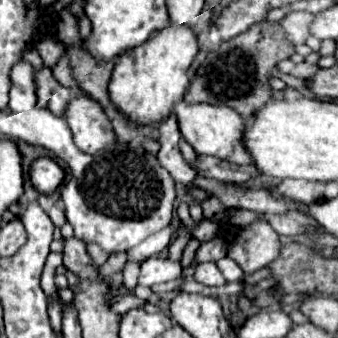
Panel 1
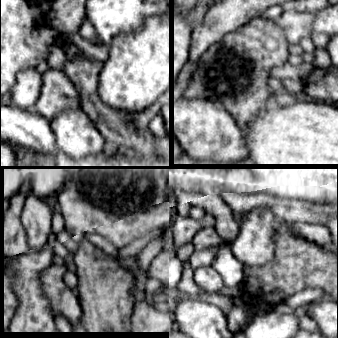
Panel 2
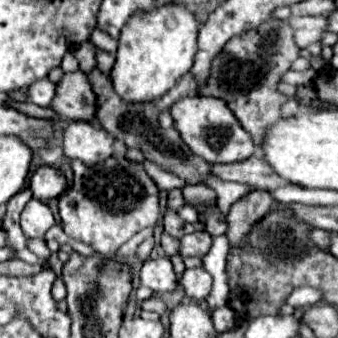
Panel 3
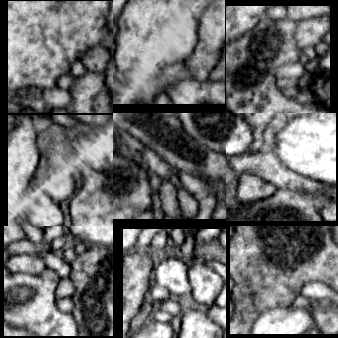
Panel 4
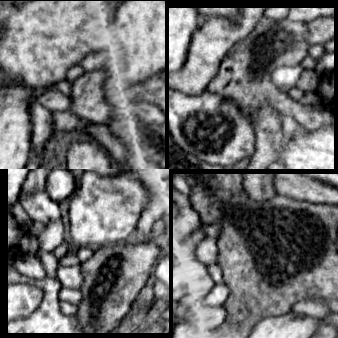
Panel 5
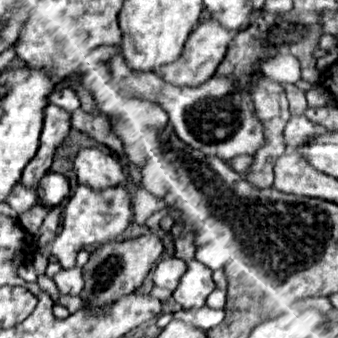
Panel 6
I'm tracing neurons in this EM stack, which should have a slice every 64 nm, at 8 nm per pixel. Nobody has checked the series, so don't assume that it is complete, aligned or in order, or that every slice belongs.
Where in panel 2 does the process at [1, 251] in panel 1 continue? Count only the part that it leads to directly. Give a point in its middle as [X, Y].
[11, 238]

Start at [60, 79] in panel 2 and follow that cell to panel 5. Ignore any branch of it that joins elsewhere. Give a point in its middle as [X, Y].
[88, 104]

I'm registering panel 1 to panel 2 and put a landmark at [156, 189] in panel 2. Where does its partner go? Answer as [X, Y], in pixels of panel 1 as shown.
[161, 190]

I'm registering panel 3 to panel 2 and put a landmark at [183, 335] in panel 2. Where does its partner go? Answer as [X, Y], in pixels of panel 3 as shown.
[175, 337]

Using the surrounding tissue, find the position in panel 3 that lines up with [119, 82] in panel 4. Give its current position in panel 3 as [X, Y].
[121, 88]

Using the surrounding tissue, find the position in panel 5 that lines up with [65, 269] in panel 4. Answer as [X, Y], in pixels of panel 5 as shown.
[68, 272]

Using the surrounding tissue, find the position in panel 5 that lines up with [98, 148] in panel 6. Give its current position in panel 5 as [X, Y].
[92, 150]

